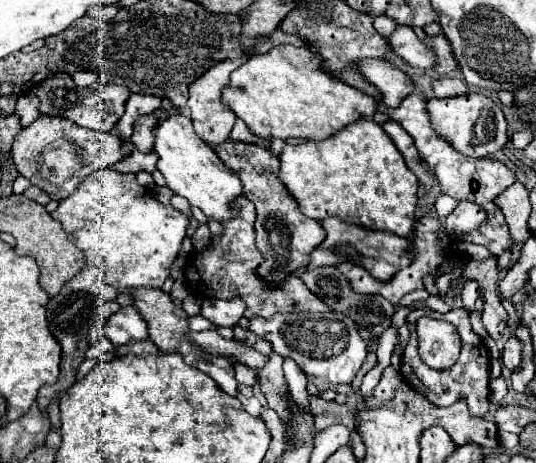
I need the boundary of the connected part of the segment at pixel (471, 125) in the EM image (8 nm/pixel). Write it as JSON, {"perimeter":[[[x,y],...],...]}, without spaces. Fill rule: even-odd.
{"perimeter":[[[468,92],[462,96],[442,98],[442,100],[432,98],[432,100],[428,100],[428,112],[430,112],[434,130],[440,136],[444,136],[458,152],[462,152],[466,156],[476,156],[476,158],[492,156],[494,152],[502,150],[508,142],[506,118],[504,118],[502,108],[480,92]]]}

